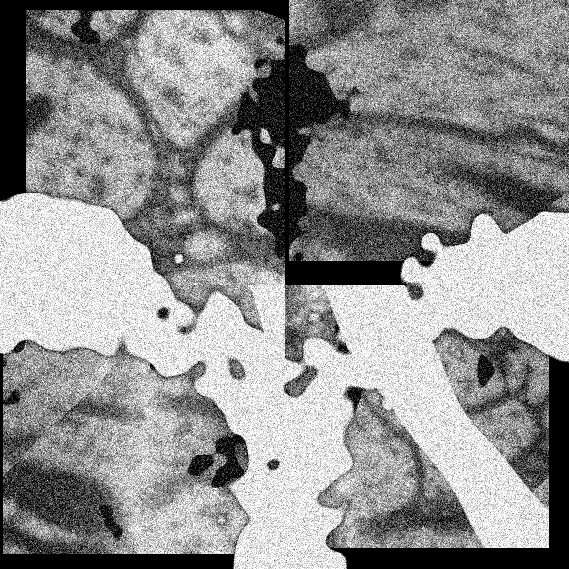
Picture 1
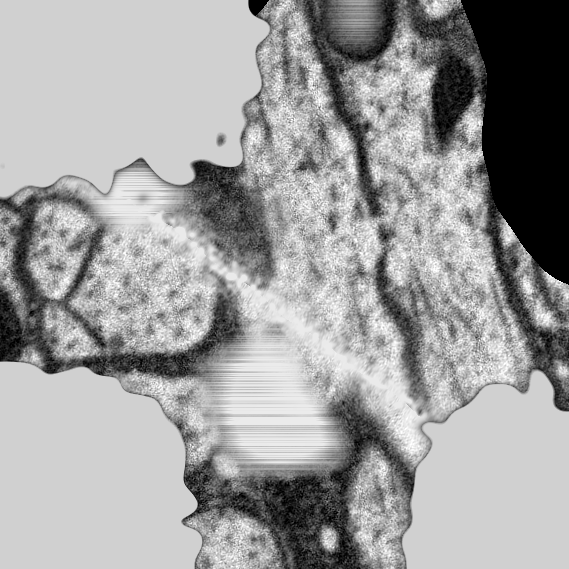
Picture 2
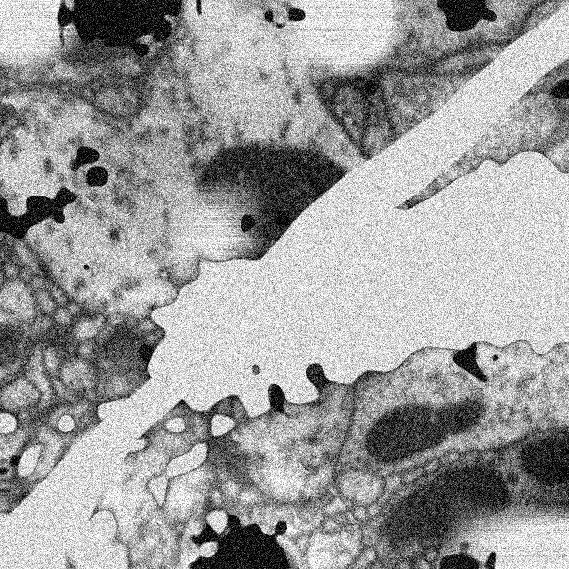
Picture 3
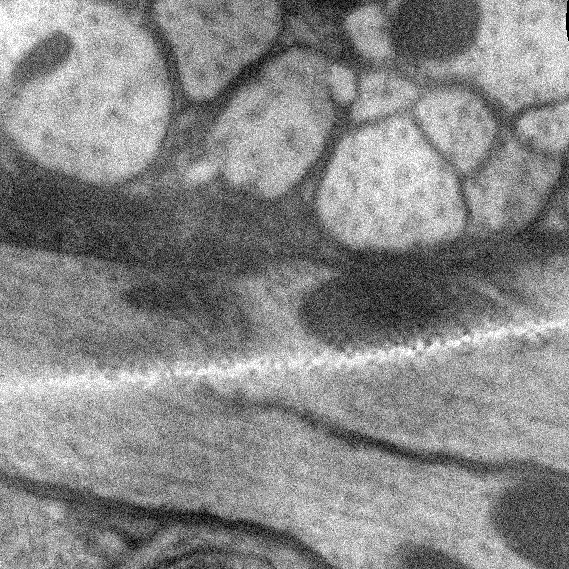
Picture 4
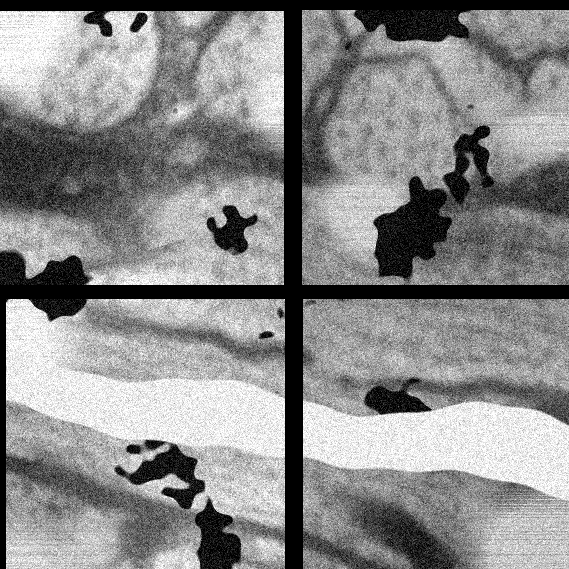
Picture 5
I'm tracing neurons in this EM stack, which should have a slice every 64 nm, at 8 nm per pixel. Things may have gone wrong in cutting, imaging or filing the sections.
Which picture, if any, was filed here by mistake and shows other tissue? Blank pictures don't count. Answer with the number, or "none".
3

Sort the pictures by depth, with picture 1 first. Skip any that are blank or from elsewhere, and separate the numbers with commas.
1, 5, 2, 4

